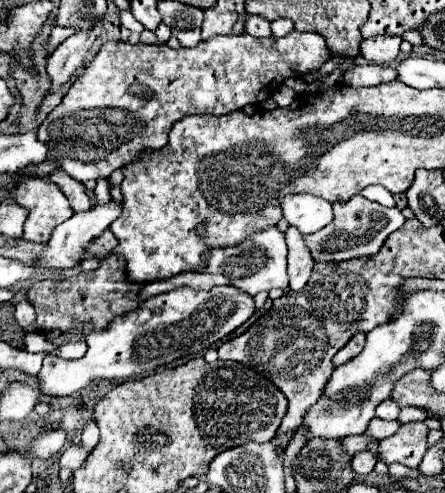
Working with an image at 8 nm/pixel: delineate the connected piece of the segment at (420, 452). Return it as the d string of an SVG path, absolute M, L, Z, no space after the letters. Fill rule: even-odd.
M423 422L400 426L396 434L378 442L378 460L384 464L398 462L410 468L418 468L428 449L428 432L429 429Z

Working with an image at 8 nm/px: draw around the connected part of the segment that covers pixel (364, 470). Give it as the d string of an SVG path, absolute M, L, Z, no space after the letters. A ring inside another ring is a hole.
M362 450L362 452L356 452L354 458L352 458L352 468L356 474L370 474L376 466L376 456L368 450Z

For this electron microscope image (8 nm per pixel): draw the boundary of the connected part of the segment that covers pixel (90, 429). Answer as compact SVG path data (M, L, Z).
M94 418L84 426L84 430L82 430L82 442L88 448L94 448L98 444L98 426L96 426L96 420Z

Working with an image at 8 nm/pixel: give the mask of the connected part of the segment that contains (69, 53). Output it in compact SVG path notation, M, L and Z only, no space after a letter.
M94 26L90 32L80 32L66 38L48 58L48 76L52 80L52 92L56 92L72 74L84 66L84 56L90 50L92 42L100 36L100 28Z

